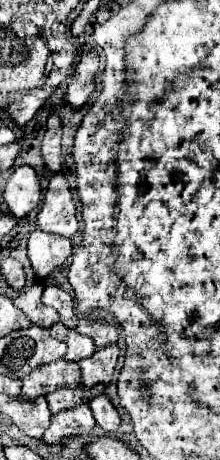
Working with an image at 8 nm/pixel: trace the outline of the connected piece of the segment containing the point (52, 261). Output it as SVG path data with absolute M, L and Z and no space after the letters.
M34 230L28 240L28 258L38 278L46 278L56 266L60 266L74 250L72 238L60 238Z

